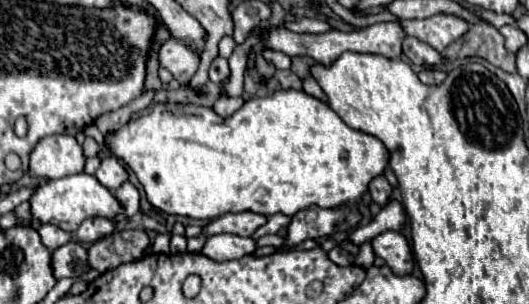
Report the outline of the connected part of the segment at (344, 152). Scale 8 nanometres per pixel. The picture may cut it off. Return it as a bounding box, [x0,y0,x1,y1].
[105,90,389,220]

